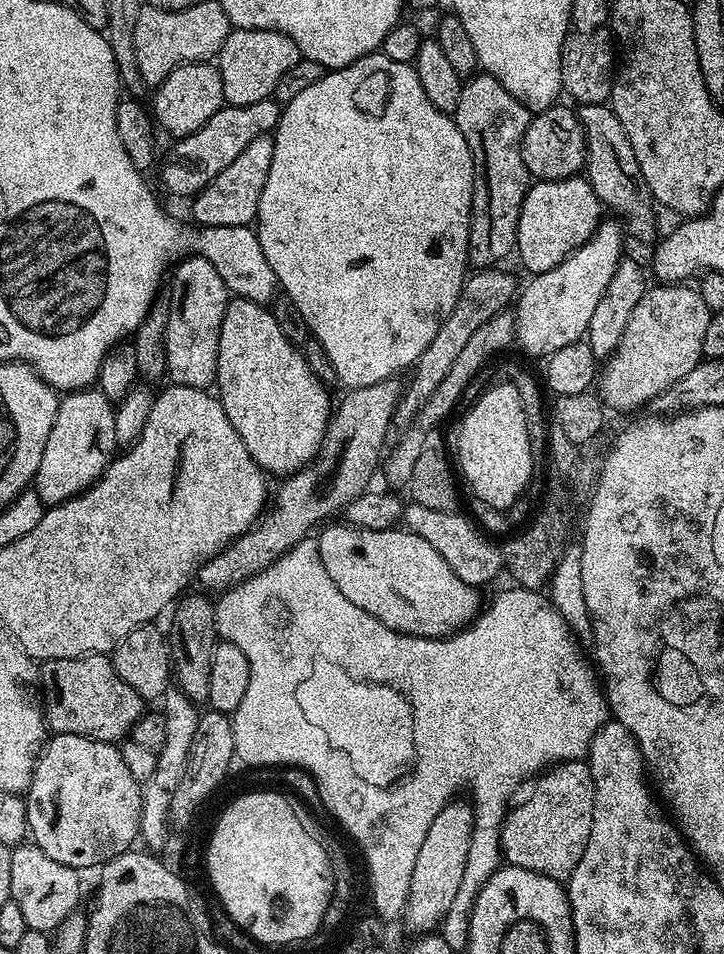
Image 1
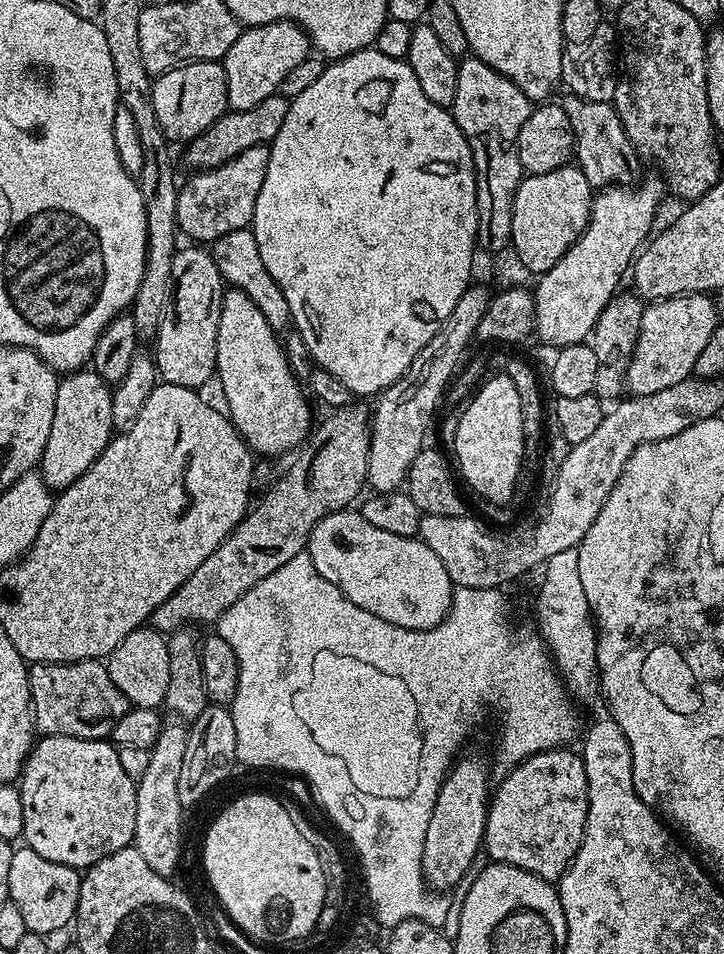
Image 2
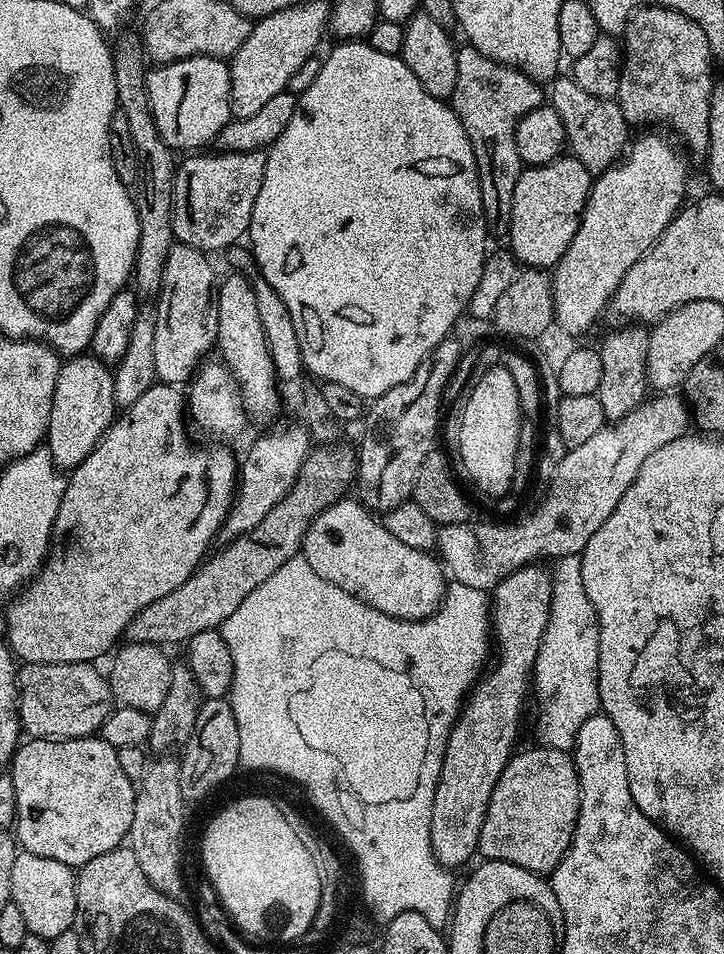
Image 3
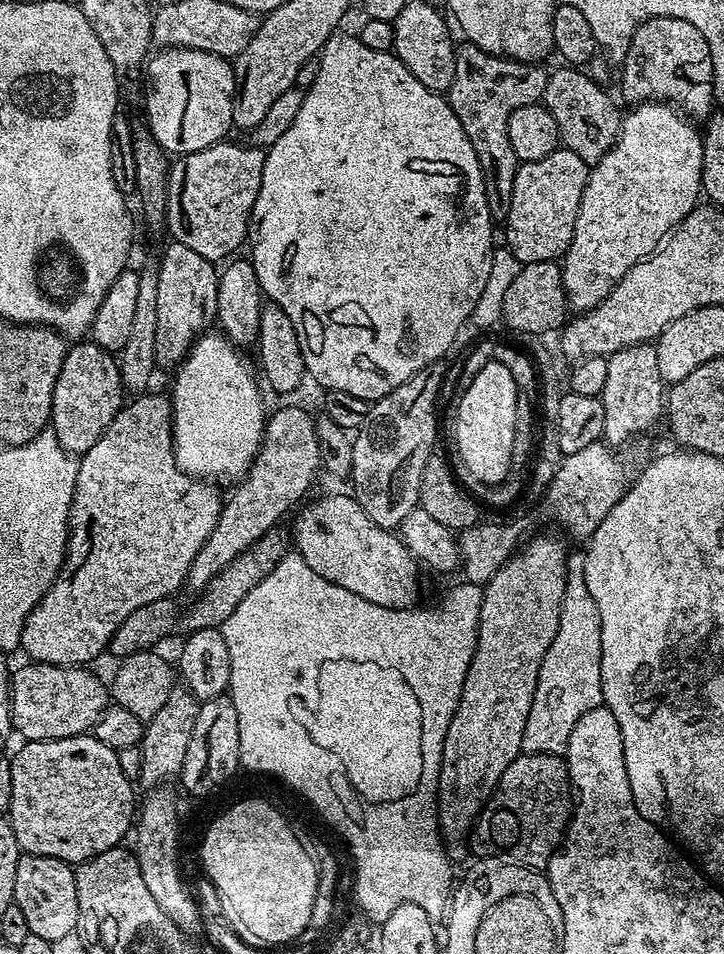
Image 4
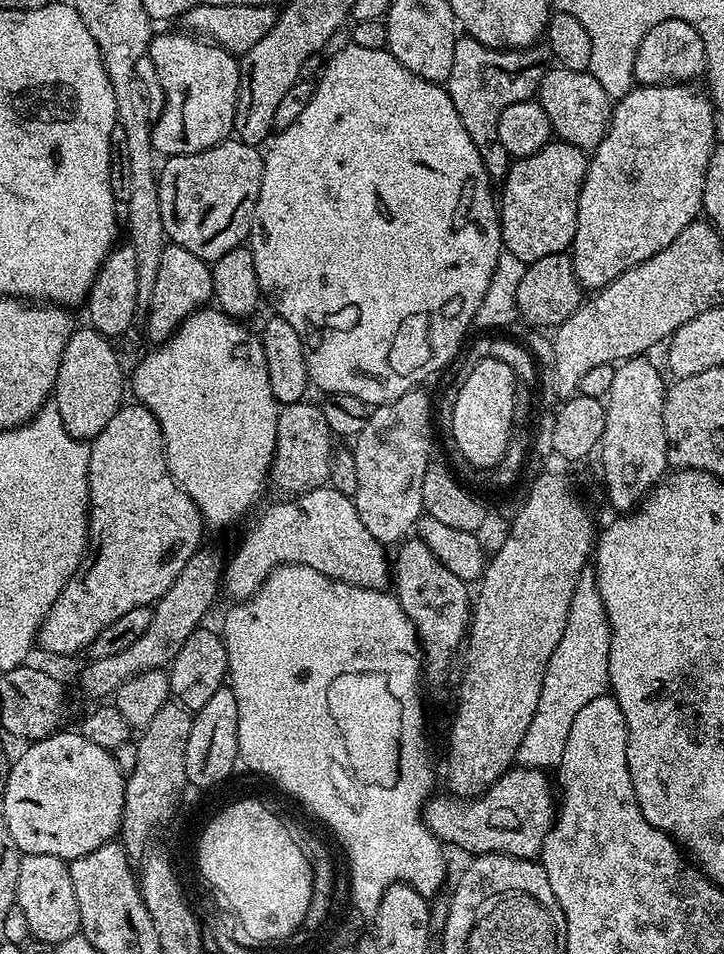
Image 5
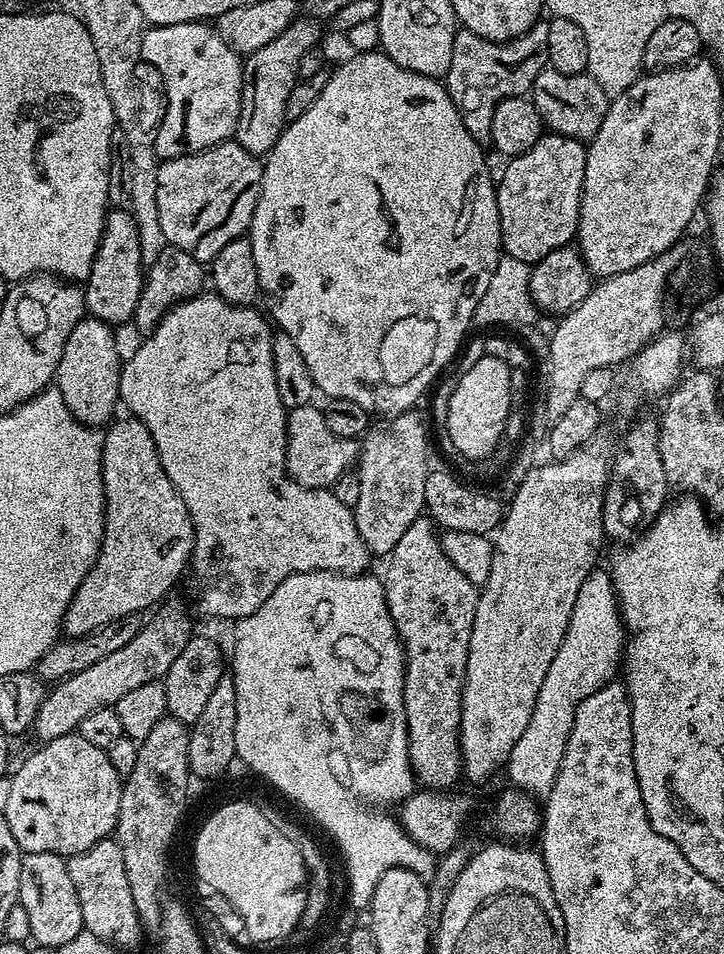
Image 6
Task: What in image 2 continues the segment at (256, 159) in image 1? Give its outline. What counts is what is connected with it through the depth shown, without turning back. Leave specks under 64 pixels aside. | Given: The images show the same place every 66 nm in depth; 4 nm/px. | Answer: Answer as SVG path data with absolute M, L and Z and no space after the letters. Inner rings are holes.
M267 144L250 146L250 150L242 150L238 158L211 168L209 172L193 175L193 180L179 185L176 222L179 231L192 239L189 241L215 242L234 230L251 225L254 202L258 202L258 190L262 190L266 178L268 150Z

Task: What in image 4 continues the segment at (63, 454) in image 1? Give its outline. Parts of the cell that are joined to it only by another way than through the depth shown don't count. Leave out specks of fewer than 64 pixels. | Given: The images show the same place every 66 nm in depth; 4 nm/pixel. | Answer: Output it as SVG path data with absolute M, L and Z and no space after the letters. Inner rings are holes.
M76 342L69 347L62 370L58 370L50 421L50 431L58 438L58 442L62 442L66 451L73 454L83 454L90 450L90 446L94 446L94 442L98 442L98 438L102 438L106 426L114 422L126 400L117 357L97 344L80 343L84 342Z

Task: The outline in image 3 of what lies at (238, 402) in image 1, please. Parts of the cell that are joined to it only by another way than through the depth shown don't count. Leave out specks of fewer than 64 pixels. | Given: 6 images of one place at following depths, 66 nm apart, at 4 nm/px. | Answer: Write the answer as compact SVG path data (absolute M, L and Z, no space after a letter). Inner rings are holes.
M232 274L219 281L216 293L218 294L218 334L216 335L216 348L220 352L219 359L228 365L232 377L236 380L236 387L240 392L240 403L243 411L249 417L272 416L280 408L280 396L276 393L278 381L276 367L270 358L270 350L266 346L266 338L262 334L262 322L258 322L258 302L253 281L247 280L247 275Z

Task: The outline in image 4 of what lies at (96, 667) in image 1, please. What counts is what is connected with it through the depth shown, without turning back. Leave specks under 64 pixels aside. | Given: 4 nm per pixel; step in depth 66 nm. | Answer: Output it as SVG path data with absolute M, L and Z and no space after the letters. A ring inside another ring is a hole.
M24 662L21 668L13 667L8 682L8 712L12 715L12 726L15 735L20 735L21 741L57 740L71 736L85 735L98 722L104 709L110 703L110 688L88 672L84 666L65 666L62 664L38 664Z

